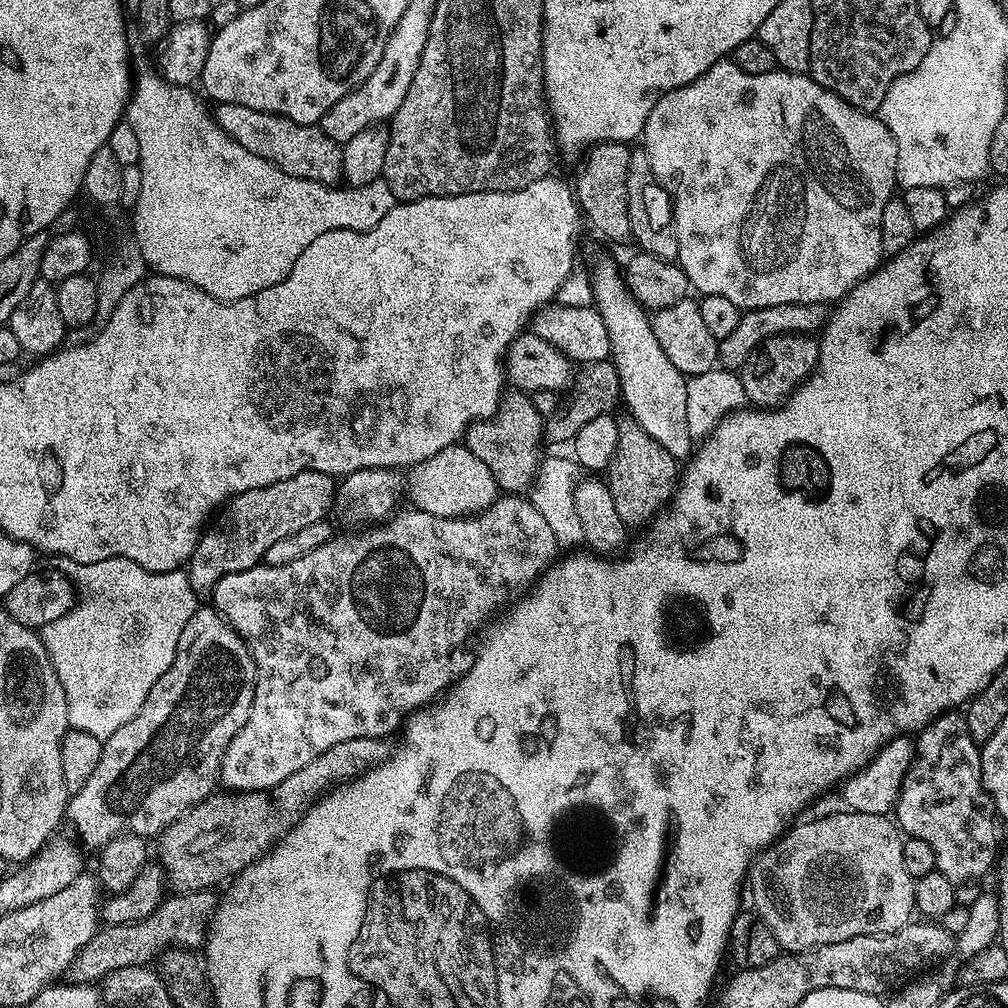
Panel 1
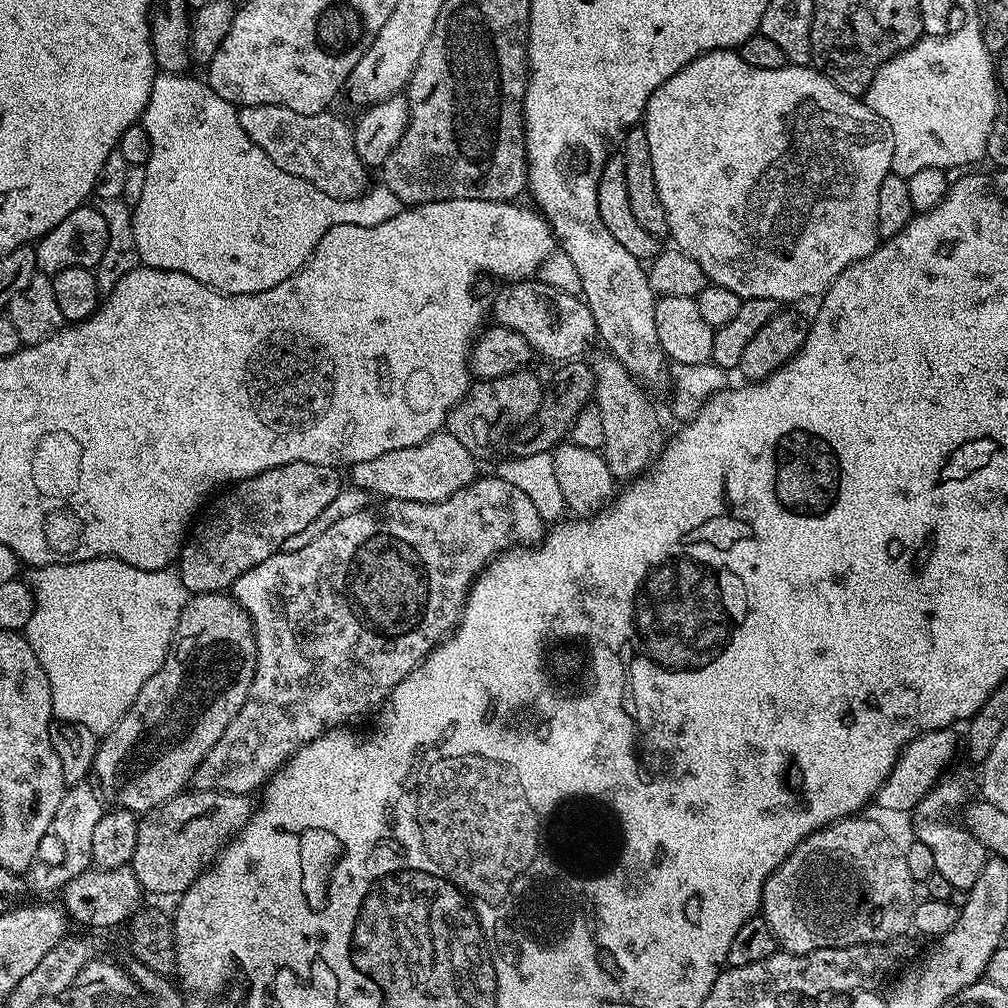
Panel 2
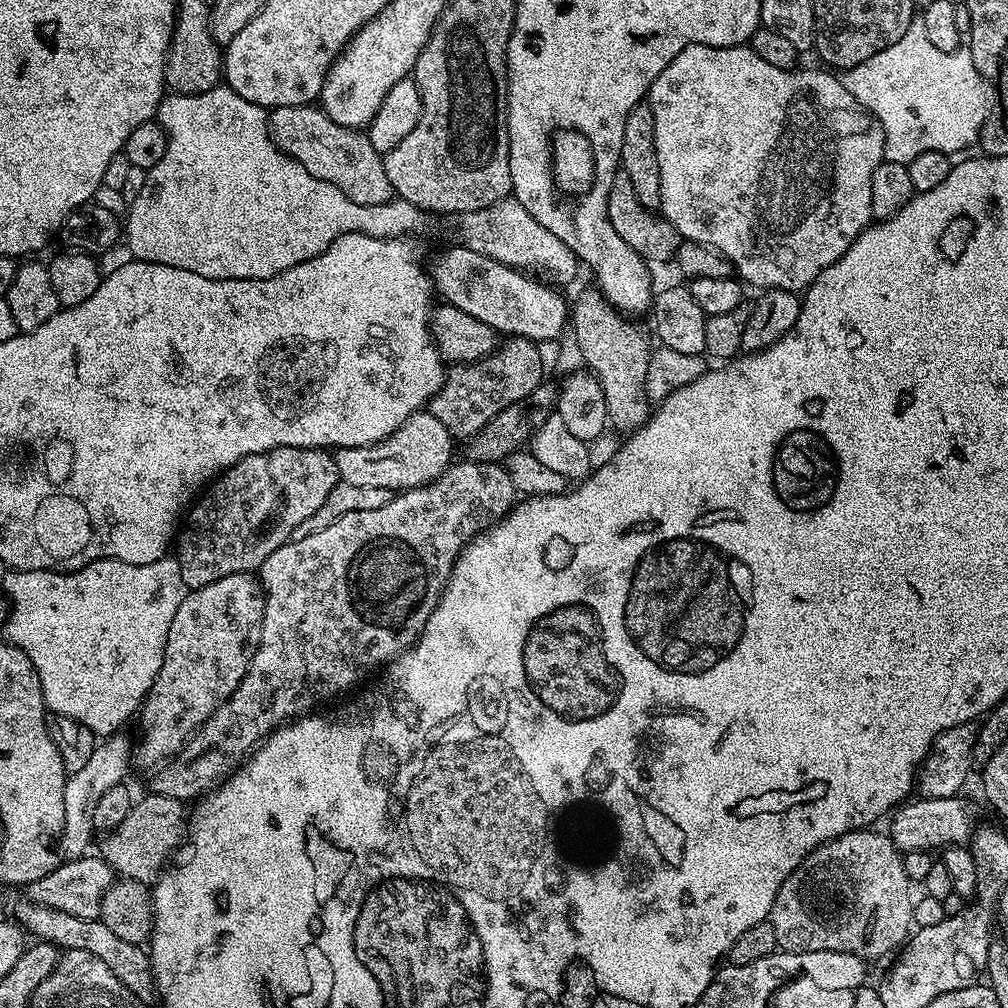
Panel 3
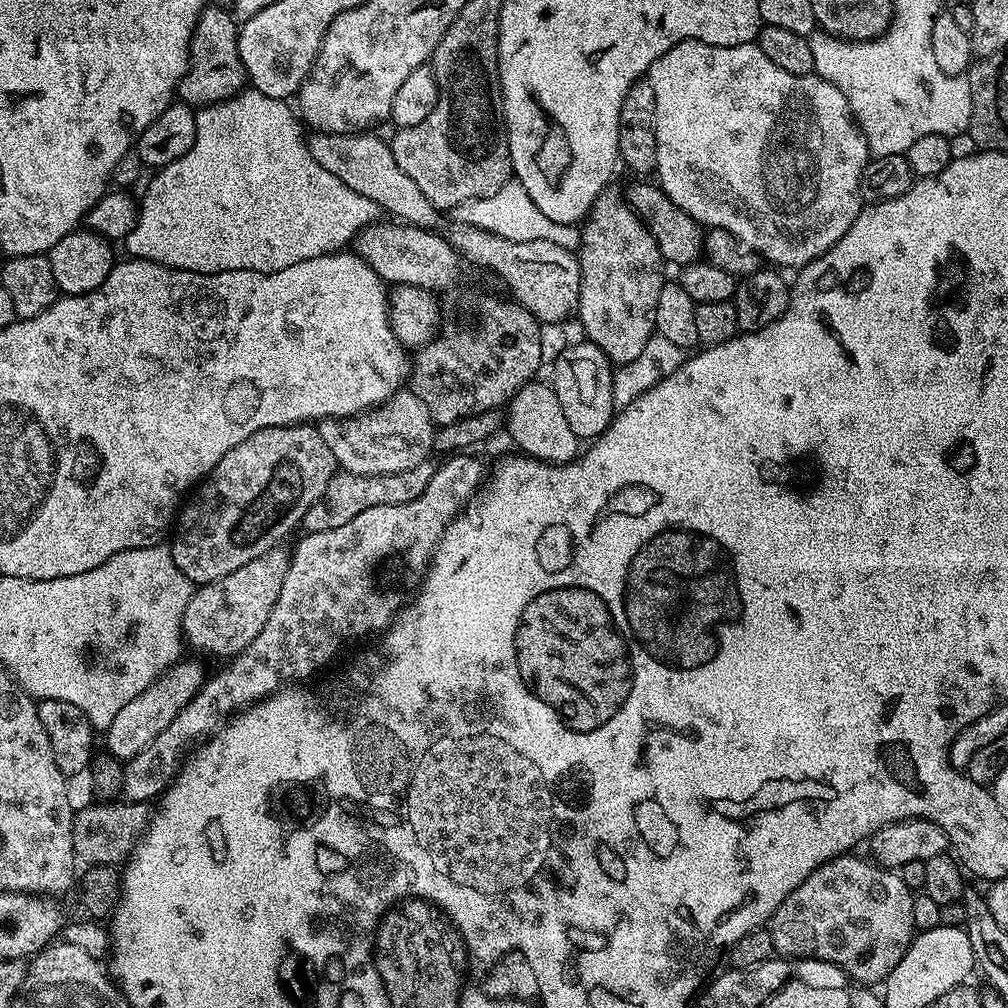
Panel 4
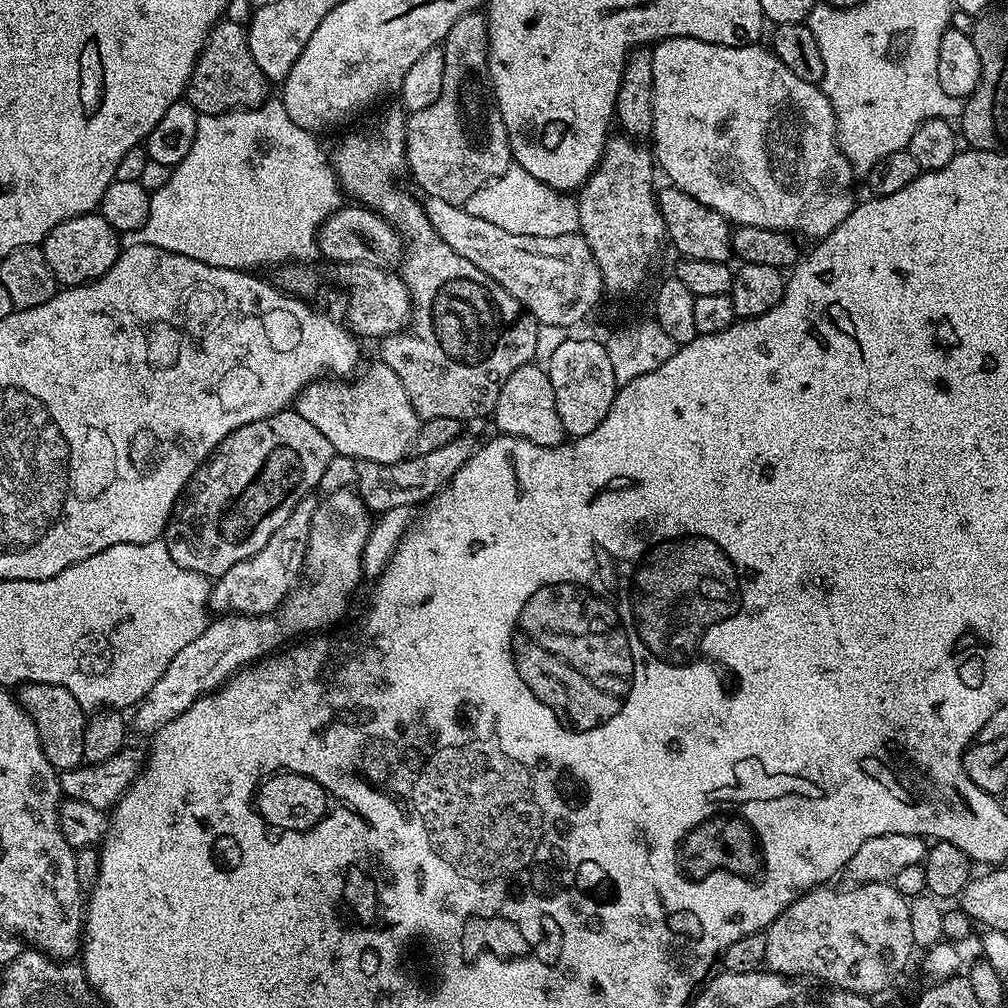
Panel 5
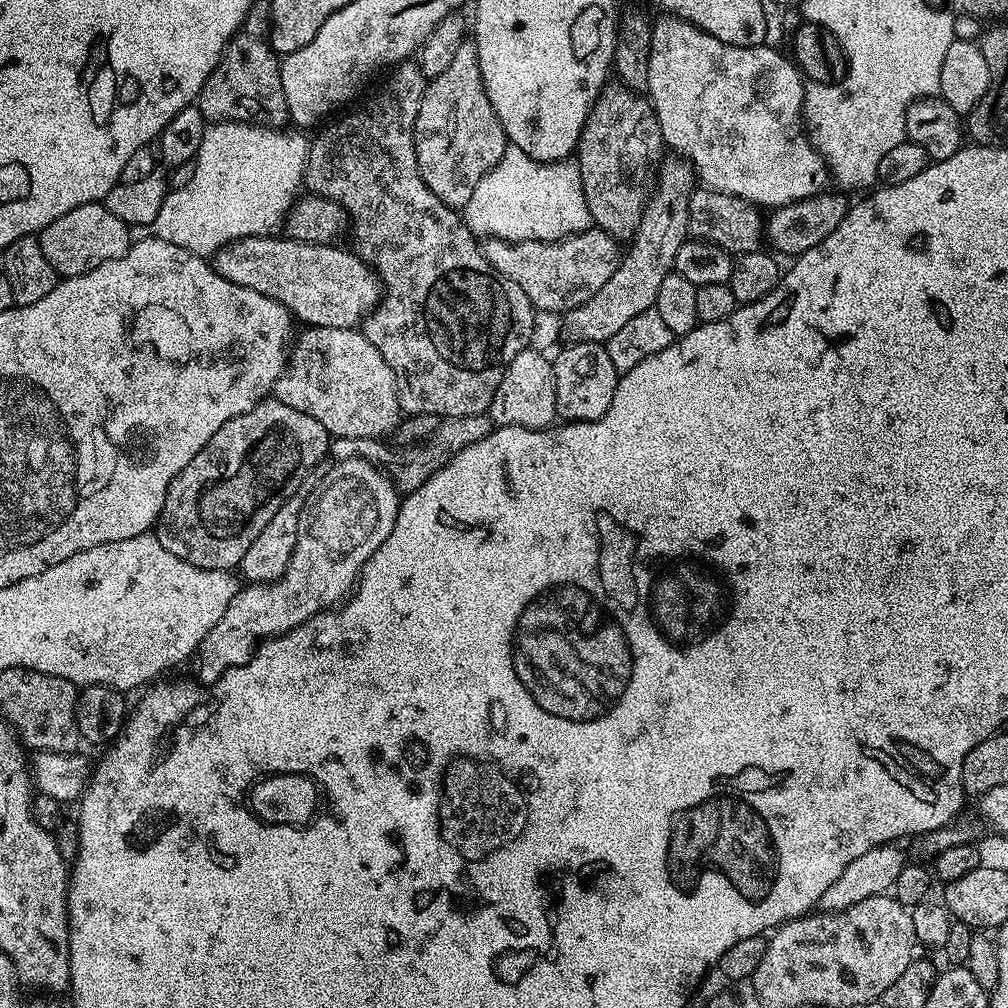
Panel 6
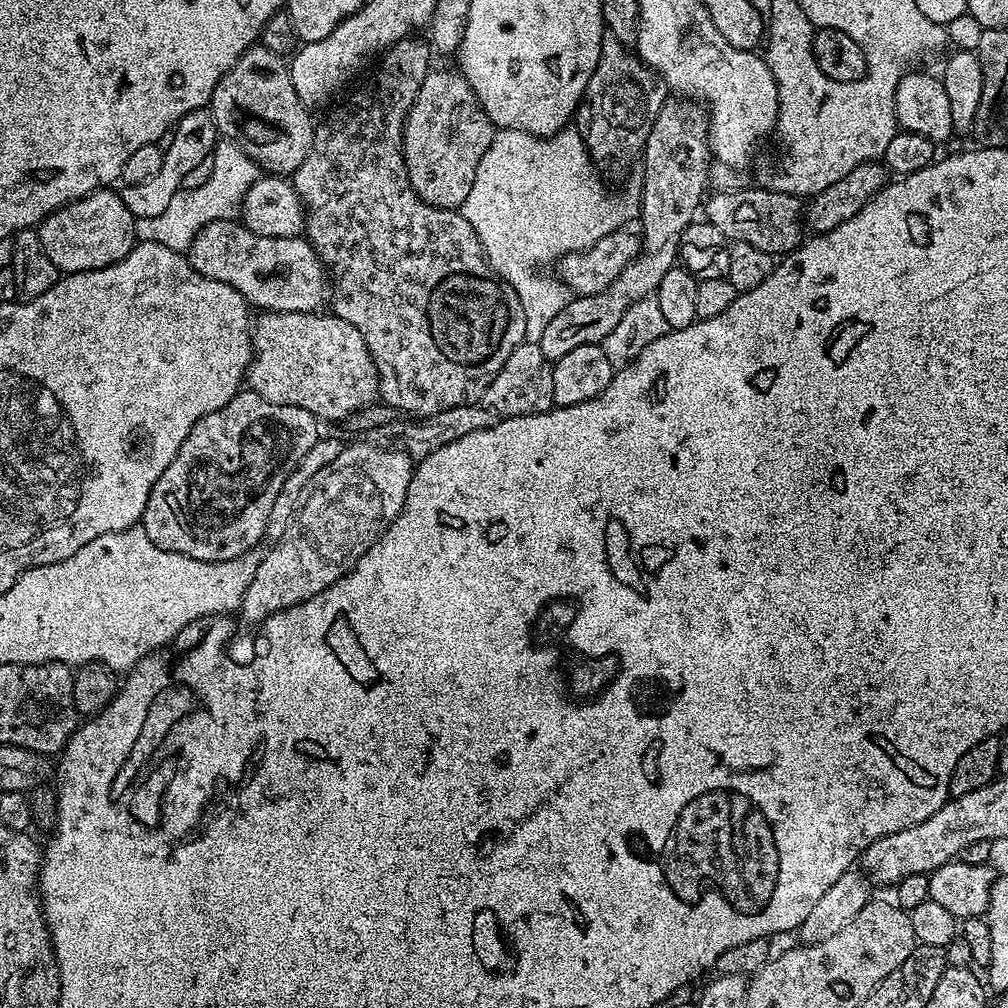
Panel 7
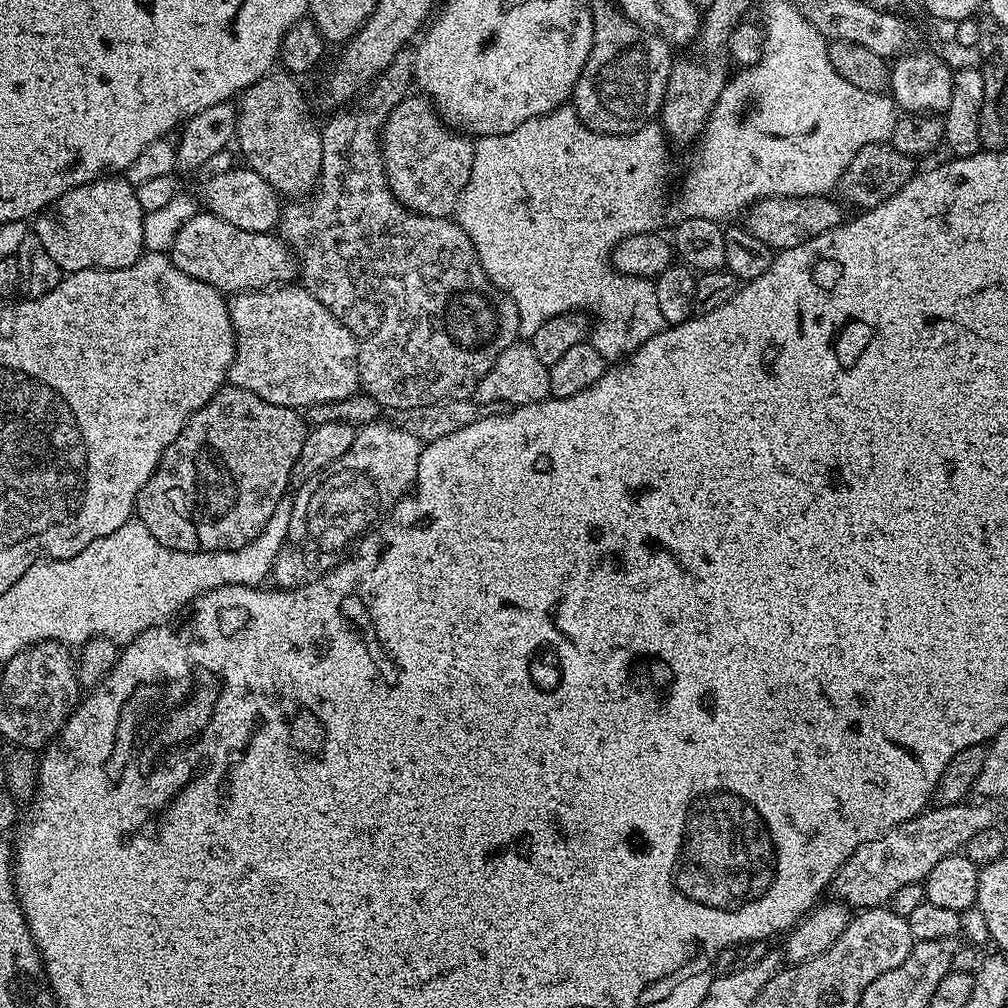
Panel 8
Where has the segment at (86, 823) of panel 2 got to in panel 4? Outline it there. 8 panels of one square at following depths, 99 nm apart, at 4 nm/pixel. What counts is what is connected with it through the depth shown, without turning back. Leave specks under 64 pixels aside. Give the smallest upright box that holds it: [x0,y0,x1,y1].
[106,660,205,762]

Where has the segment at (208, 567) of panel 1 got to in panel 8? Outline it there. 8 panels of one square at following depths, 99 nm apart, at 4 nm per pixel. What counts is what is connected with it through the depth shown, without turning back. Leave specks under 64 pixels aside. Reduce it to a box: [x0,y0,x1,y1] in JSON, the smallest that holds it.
[134,386,310,552]

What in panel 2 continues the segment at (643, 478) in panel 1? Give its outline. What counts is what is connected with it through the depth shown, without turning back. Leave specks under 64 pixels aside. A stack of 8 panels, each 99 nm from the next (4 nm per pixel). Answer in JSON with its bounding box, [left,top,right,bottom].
[591,354,666,482]

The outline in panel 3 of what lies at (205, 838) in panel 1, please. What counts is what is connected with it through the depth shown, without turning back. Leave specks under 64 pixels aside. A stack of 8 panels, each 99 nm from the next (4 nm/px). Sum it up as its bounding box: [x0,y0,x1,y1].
[100,792,188,884]

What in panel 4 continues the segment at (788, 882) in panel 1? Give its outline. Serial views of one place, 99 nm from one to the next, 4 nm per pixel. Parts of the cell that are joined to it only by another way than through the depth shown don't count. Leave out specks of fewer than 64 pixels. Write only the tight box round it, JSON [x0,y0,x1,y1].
[770,854,915,985]

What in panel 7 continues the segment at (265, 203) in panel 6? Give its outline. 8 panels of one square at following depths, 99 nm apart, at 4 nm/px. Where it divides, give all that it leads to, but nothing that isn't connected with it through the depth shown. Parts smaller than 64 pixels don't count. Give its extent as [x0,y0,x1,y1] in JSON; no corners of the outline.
[136,139,258,253]

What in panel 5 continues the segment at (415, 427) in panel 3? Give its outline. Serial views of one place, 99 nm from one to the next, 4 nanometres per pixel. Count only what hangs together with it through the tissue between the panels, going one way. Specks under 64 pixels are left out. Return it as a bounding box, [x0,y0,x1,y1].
[294,362,422,464]

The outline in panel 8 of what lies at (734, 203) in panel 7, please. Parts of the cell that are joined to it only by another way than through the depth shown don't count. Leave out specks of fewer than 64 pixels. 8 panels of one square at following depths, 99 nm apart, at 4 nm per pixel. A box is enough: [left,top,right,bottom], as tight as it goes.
[742,195,846,250]

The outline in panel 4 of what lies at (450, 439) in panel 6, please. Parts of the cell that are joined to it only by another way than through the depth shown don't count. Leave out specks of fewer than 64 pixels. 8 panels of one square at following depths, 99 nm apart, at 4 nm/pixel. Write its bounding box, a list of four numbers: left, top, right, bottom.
[302,462,437,533]

